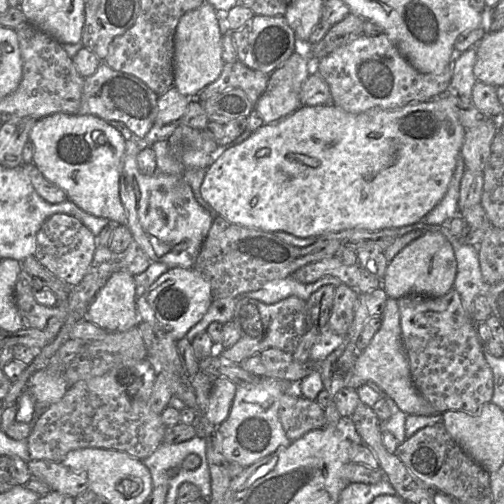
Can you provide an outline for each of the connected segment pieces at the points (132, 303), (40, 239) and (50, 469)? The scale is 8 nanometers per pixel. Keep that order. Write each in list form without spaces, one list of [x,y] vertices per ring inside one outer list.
[[[125,271],[111,275],[91,302],[87,318],[107,332],[123,332],[138,325],[134,276]]]
[[[64,213],[48,218],[36,236],[36,259],[69,286],[81,282],[90,267],[95,250],[96,236],[79,219]]]
[[[31,460],[27,463],[33,478],[46,483],[51,491],[73,498],[88,489],[88,477],[84,471],[74,471],[61,462]]]

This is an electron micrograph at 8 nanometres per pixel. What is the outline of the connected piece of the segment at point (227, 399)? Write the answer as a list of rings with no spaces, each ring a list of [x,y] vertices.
[[[226,377],[214,378],[213,388],[206,410],[206,418],[216,426],[224,422],[229,413],[237,390],[237,384]]]

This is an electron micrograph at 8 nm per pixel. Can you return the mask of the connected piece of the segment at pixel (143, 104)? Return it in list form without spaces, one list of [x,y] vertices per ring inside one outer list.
[[[101,62],[96,72],[85,78],[81,105],[78,115],[95,115],[107,122],[123,123],[138,140],[143,140],[155,123],[157,99],[154,93],[141,79],[117,71]]]

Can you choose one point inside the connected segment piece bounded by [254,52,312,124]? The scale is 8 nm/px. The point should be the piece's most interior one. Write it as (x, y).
(281, 98)

